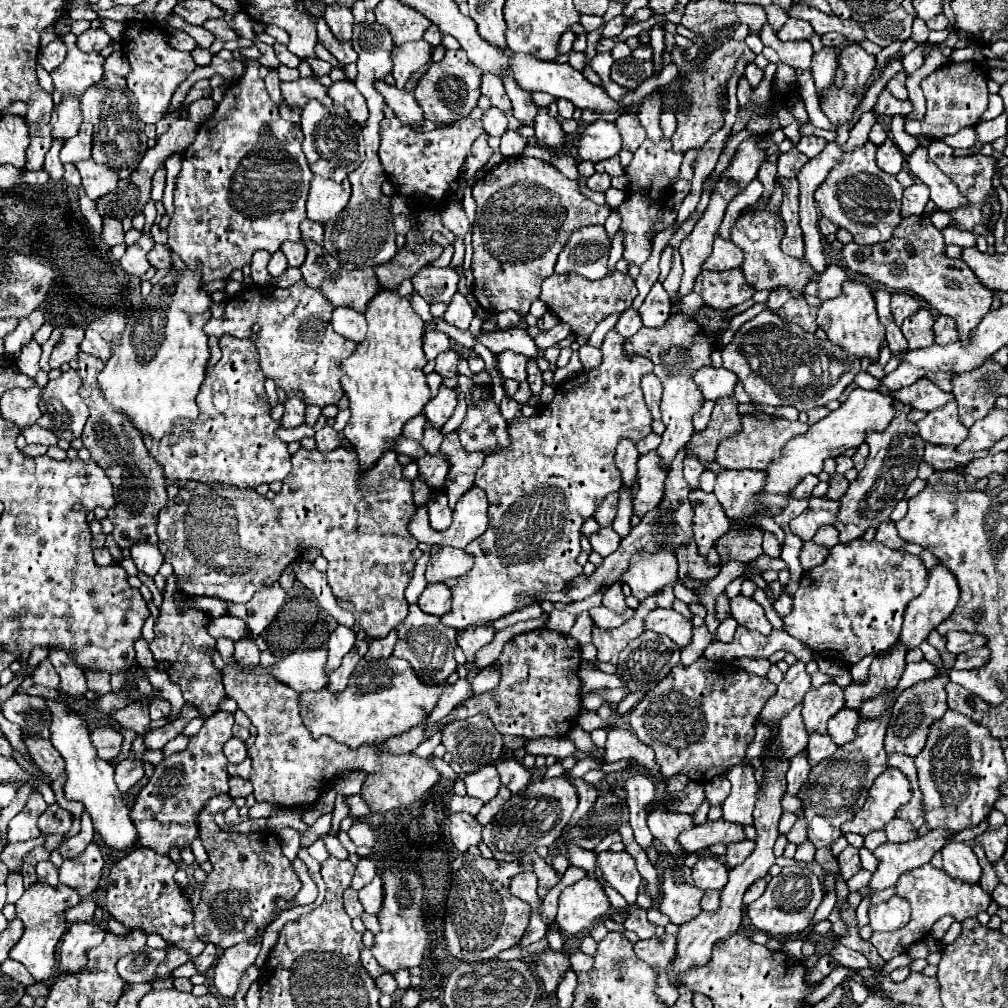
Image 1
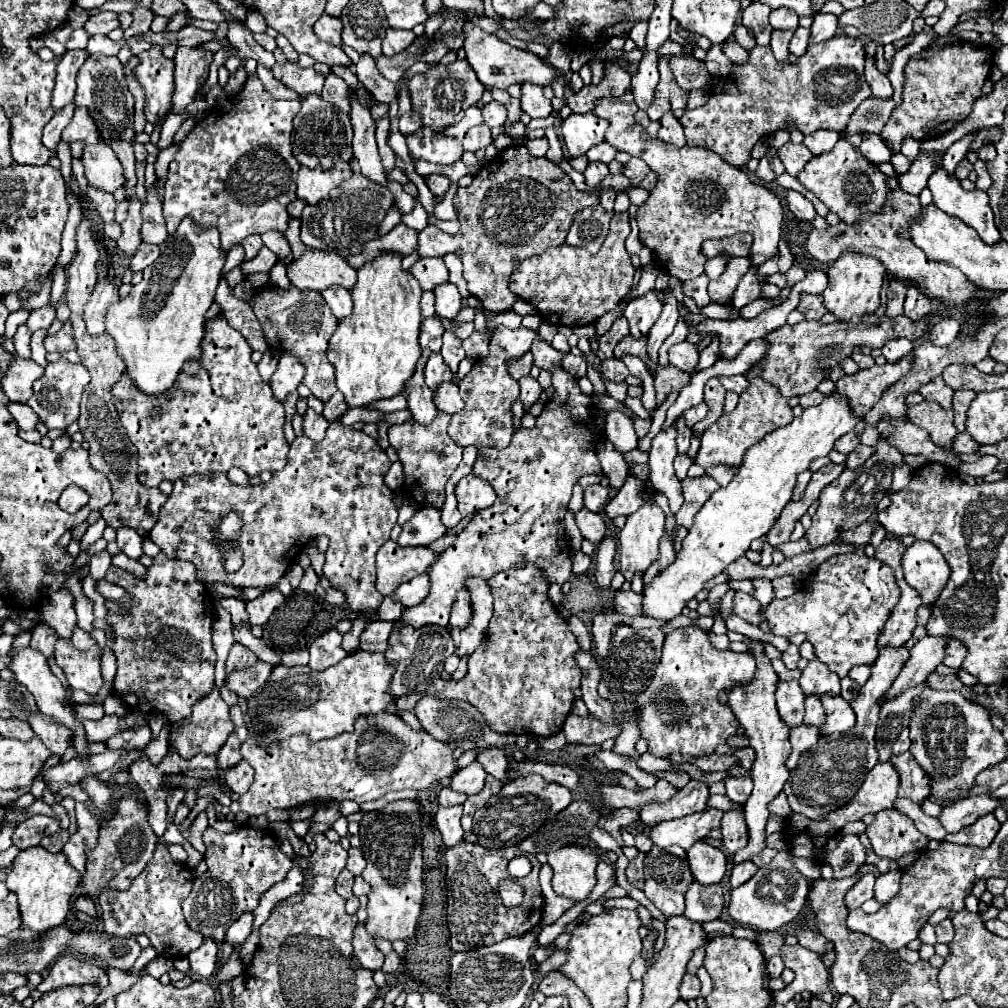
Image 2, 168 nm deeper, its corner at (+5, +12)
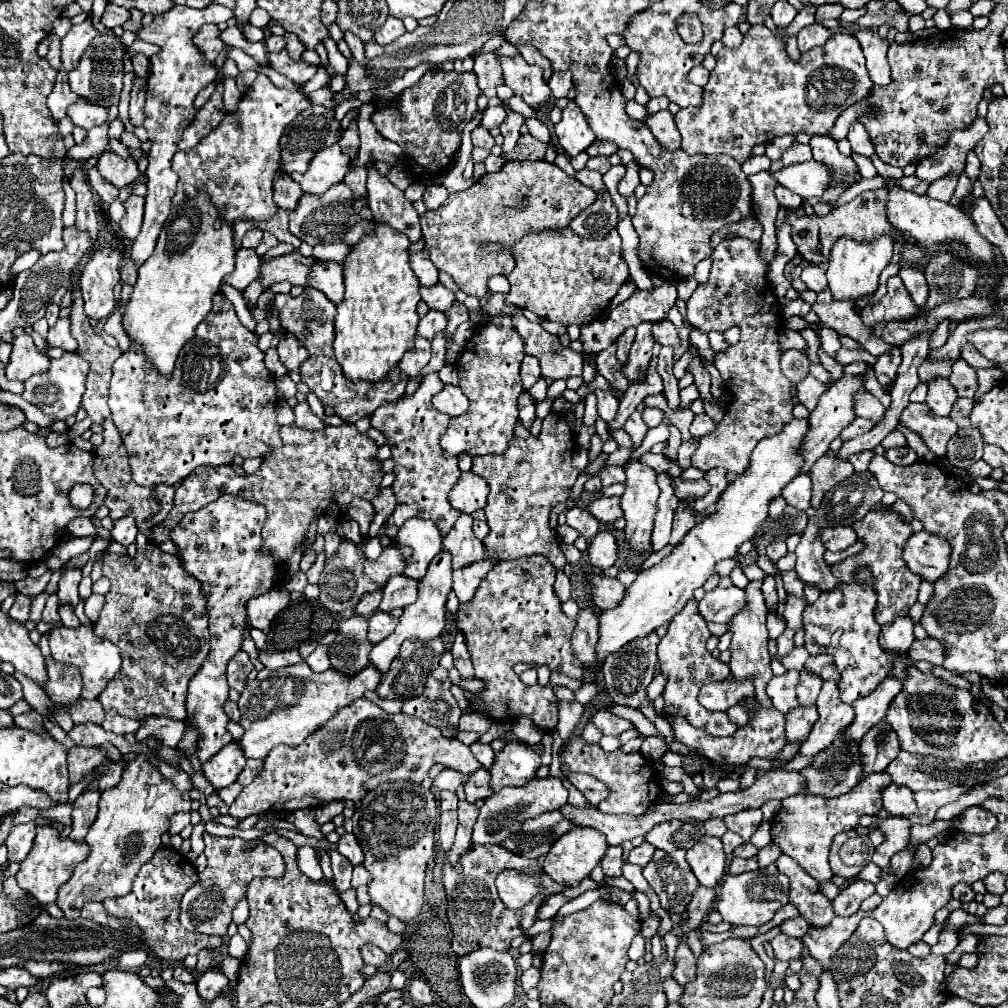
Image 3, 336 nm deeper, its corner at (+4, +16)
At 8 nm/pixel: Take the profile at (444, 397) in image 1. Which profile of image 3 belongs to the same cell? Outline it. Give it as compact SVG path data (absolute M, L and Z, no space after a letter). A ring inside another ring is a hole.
M447 384L437 396L433 396L433 406L449 416L459 416L469 408L469 400L459 386Z

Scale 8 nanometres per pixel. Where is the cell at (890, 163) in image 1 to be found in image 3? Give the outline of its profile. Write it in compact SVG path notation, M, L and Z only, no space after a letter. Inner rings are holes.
M855 122L847 134L847 140L851 142L853 152L863 154L863 156L875 156L875 146L869 138L869 132L865 130L865 126L861 122Z

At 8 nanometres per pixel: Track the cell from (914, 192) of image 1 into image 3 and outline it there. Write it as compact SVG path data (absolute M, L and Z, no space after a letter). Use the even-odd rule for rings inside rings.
M975 118L967 128L951 132L945 146L941 146L937 152L933 152L917 162L915 176L925 182L933 182L933 180L939 180L941 176L945 176L945 172L959 174L965 166L967 152L971 148L975 148L975 144L981 140L981 136L985 136L987 130L989 130L987 120Z

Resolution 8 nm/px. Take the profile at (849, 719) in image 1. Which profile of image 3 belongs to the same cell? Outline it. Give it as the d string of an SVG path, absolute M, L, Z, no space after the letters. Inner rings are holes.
M823 682L823 690L817 700L817 712L819 720L813 726L809 740L799 748L799 752L805 756L813 756L825 750L831 744L831 740L837 738L855 718L853 708L841 702L837 684L833 682Z

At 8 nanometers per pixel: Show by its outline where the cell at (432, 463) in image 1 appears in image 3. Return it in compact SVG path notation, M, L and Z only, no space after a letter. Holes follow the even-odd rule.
M431 372L423 378L417 392L413 396L405 398L407 402L401 402L401 398L399 398L397 402L381 404L371 416L371 426L381 430L385 434L385 438L389 440L391 456L395 462L393 490L395 490L395 498L397 498L397 508L387 518L387 536L389 538L393 538L393 534L391 534L393 524L399 528L405 520L409 520L413 516L433 520L437 526L441 526L443 536L451 530L451 526L459 518L459 512L449 504L449 492L457 484L461 470L457 464L457 456L445 456L443 448L439 446L439 438L441 438L441 434L447 432L451 416L435 410L431 404L431 398L437 392L441 392L443 386L445 384L441 382L439 374Z

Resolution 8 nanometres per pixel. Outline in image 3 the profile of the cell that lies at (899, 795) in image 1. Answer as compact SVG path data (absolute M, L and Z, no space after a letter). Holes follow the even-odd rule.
M873 772L861 778L861 782L851 792L831 800L805 794L789 796L783 800L783 808L777 812L777 816L771 818L771 840L817 882L831 880L833 872L829 868L827 856L833 836L859 826L859 816L863 814L879 814L883 810L883 788L887 784L891 784L891 776L887 772Z

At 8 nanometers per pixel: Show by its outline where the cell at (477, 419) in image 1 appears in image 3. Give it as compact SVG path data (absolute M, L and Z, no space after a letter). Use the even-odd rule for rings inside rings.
M502 313L482 327L475 328L473 338L465 345L465 352L455 366L459 372L459 388L469 398L469 410L451 420L449 430L441 436L441 448L447 456L459 452L501 454L507 450L515 422L517 422L517 396L523 390L519 366L525 356L524 341L513 328L511 318Z

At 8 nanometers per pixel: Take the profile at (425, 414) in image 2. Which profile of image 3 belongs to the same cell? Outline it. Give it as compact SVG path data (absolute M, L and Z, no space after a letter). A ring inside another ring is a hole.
M417 336L413 352L409 352L409 356L405 356L401 360L399 368L401 368L403 374L407 374L407 378L415 378L427 366L429 358L431 358L431 342L429 340L421 340Z

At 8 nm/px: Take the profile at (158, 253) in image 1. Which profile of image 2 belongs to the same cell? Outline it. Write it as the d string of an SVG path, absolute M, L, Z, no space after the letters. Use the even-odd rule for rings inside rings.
M140 244L140 248L136 250L136 254L130 260L130 270L140 272L142 268L150 266L158 258L158 254L160 254L160 250L156 244Z

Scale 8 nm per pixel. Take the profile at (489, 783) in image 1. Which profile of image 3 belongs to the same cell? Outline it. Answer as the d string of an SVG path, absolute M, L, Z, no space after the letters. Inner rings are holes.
M443 770L435 780L433 784L439 788L439 790L457 790L459 786L465 786L469 780L469 774L463 774L463 772L457 772L457 770Z

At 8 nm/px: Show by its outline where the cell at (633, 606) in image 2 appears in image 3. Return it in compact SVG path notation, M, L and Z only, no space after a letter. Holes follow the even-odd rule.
M587 576L591 582L591 592L593 592L593 602L601 610L617 608L625 596L625 586L617 578L607 578L607 576Z

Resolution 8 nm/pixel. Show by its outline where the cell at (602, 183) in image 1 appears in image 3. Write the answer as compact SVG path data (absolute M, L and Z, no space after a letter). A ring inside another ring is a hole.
M599 156L599 158L589 158L587 168L589 168L589 170L597 170L597 172L605 174L605 172L611 168L611 164L609 164L609 158L607 158L607 156Z

